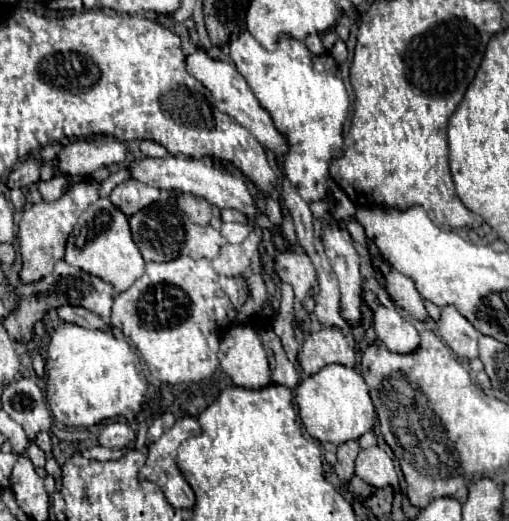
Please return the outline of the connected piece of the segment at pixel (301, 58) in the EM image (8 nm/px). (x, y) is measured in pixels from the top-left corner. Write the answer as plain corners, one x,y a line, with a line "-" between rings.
249,32
233,36
229,50
239,74
247,80
261,106
271,114
277,130
283,132
291,144
291,150
283,158
287,180
305,202
327,198
329,162
341,154
341,132
349,110
347,90
337,62
327,54
311,54
301,40
293,38
281,38
279,48
267,52

